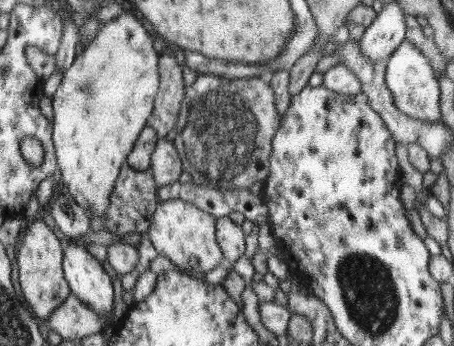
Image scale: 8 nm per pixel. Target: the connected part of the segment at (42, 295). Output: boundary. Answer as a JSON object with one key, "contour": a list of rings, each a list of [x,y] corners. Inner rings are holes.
{"contour":[[[39,217],[23,228],[21,236],[22,245],[16,258],[21,289],[35,317],[43,323],[71,295],[71,286],[66,283],[65,275],[62,275],[62,243]]]}

